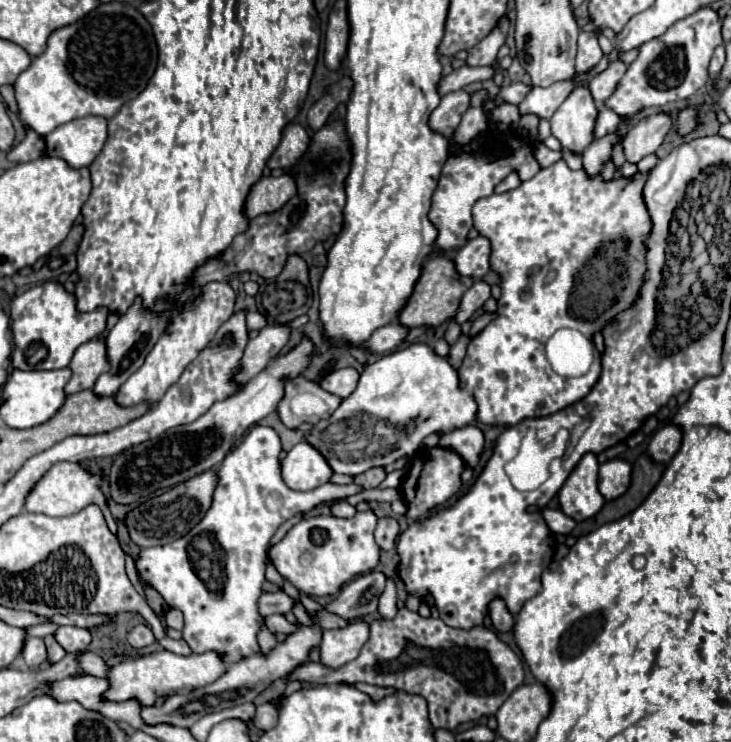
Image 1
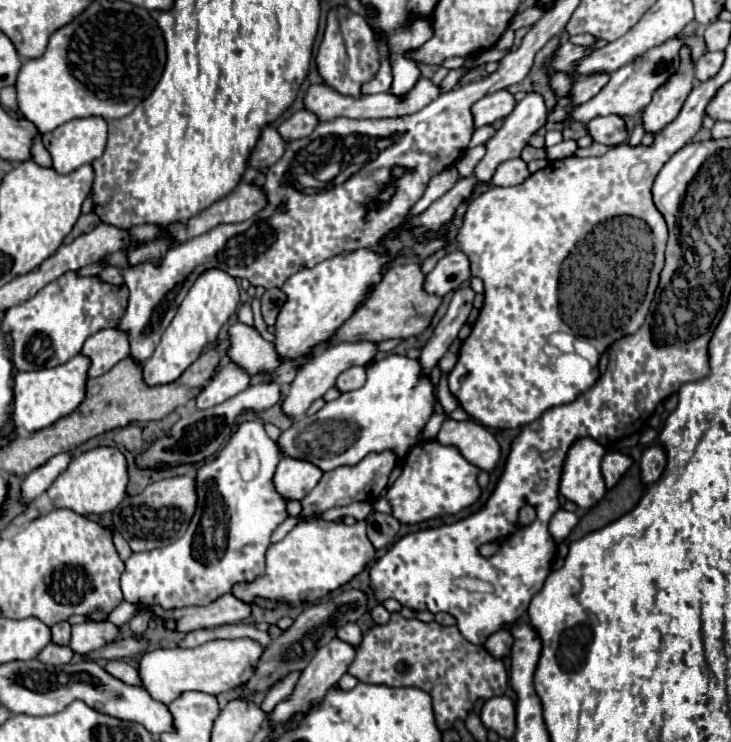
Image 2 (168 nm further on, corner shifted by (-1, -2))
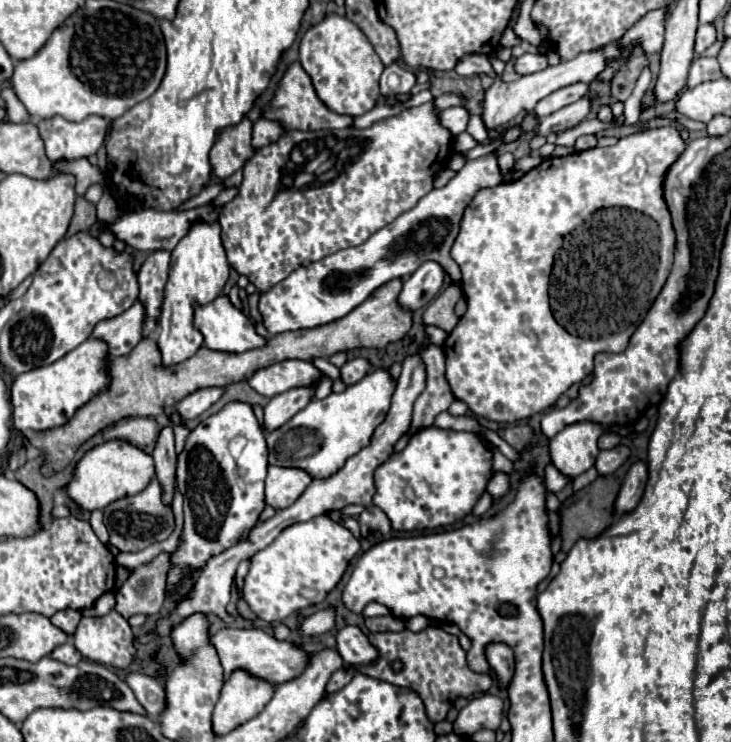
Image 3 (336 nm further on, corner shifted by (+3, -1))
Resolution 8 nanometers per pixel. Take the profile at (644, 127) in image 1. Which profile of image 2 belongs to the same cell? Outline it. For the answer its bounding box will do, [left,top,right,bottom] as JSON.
[643,46,695,132]

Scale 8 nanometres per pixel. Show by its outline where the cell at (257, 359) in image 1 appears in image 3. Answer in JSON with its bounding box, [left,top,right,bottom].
[177,387,225,419]

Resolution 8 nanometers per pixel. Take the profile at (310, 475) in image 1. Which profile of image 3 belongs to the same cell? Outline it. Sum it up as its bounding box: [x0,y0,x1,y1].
[265,465,311,509]

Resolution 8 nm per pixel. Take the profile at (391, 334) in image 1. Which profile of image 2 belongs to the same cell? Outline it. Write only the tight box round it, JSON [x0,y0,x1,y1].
[281,342,377,420]

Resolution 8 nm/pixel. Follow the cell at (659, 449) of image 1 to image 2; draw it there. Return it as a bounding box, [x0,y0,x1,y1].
[641,444,667,486]

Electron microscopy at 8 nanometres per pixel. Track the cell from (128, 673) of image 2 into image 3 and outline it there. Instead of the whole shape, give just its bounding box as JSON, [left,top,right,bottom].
[125,673,163,719]

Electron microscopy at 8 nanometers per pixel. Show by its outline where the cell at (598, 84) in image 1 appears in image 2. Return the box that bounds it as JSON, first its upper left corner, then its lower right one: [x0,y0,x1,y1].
[571,74,609,106]

